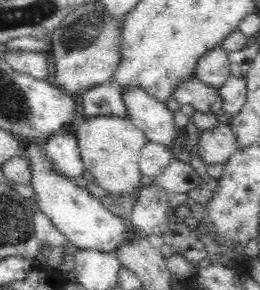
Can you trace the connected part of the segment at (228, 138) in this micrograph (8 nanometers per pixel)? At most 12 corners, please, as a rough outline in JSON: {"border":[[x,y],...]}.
{"border":[[228,124],[203,130],[199,156],[207,166],[225,164],[237,149]]}

